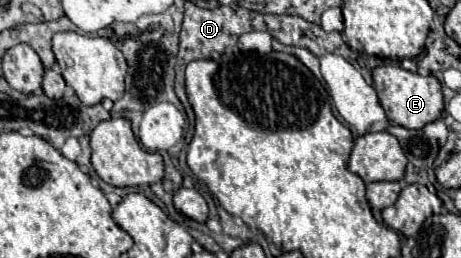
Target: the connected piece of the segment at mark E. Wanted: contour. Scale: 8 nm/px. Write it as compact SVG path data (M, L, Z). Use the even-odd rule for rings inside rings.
M381 65L373 69L373 87L379 95L379 103L391 123L397 123L407 129L421 129L423 125L439 119L443 115L443 93L441 83L433 75L419 75L405 71L399 65Z

